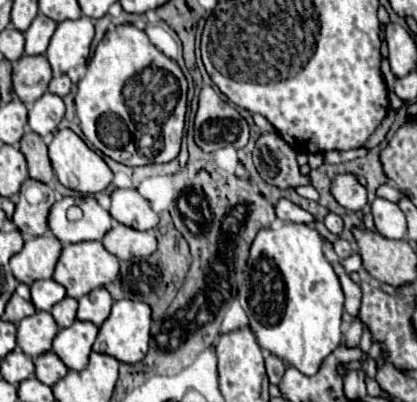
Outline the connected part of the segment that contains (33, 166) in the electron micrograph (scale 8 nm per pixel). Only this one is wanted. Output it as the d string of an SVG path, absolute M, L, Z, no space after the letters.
M26 130L26 134L20 140L20 150L26 156L30 178L34 178L38 182L44 182L44 184L54 180L54 170L52 170L50 160L48 160L46 144L36 132Z

